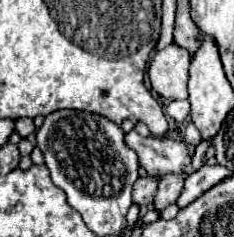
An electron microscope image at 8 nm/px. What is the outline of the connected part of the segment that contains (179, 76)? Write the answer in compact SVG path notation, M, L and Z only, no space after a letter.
M176 44L158 50L150 60L150 68L148 68L152 90L166 100L188 98L188 90L186 90L188 66L190 66L188 50Z

